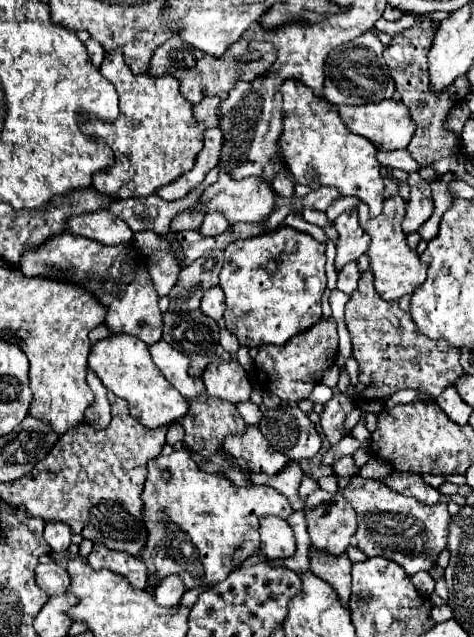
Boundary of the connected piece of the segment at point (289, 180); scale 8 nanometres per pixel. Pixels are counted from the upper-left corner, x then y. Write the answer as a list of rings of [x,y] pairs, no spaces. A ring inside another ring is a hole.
[[[281,171],[279,175],[275,175],[271,179],[271,187],[279,193],[279,195],[285,195],[285,197],[293,197],[295,195],[295,181],[293,177],[289,175],[289,171]]]

